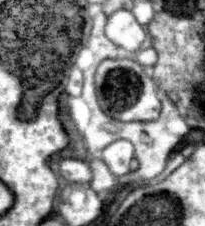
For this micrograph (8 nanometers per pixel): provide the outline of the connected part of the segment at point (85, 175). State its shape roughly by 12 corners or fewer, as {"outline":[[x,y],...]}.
{"outline":[[59,159],[67,183],[89,183],[91,167],[83,159]]}

